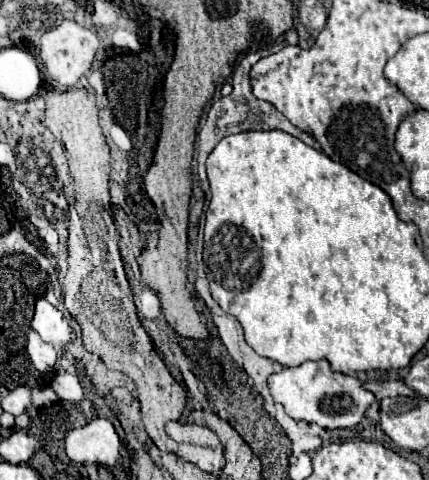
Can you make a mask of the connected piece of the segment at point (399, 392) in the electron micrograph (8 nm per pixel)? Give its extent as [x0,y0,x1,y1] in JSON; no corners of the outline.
[375,380,412,401]

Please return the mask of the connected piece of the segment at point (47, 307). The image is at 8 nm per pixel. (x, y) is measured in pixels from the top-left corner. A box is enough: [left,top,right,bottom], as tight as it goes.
[32,298,72,346]

